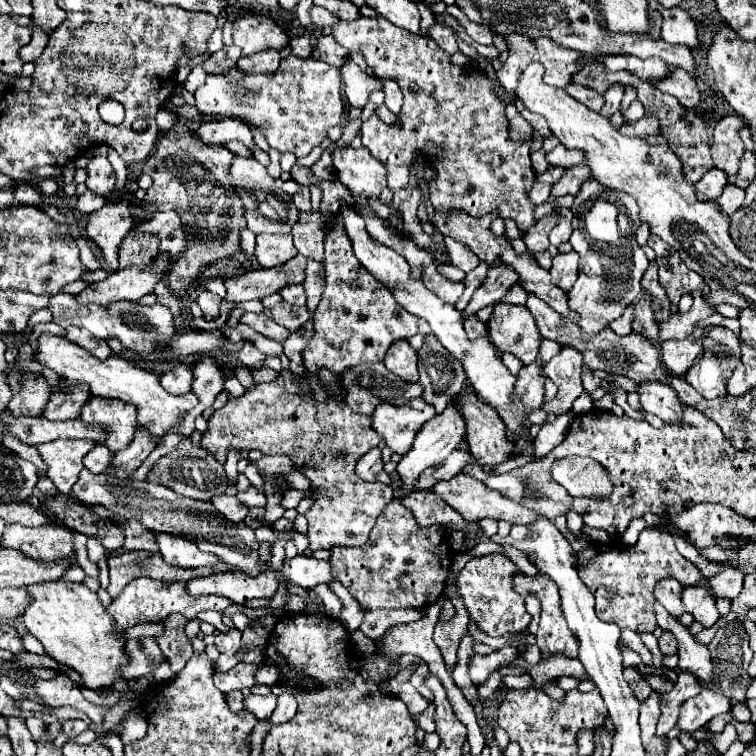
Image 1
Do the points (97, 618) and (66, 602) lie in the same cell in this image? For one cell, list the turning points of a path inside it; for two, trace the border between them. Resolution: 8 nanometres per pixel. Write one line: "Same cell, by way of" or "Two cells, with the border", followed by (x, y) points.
Same cell, by way of (82, 609)

